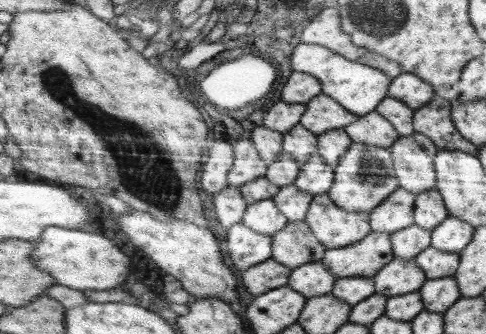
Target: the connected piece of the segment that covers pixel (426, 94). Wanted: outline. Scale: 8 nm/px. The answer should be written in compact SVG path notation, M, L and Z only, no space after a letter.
M402 73L398 77L391 78L387 96L400 99L402 103L406 103L410 109L416 111L435 97L435 93L434 89L422 81L418 75Z

